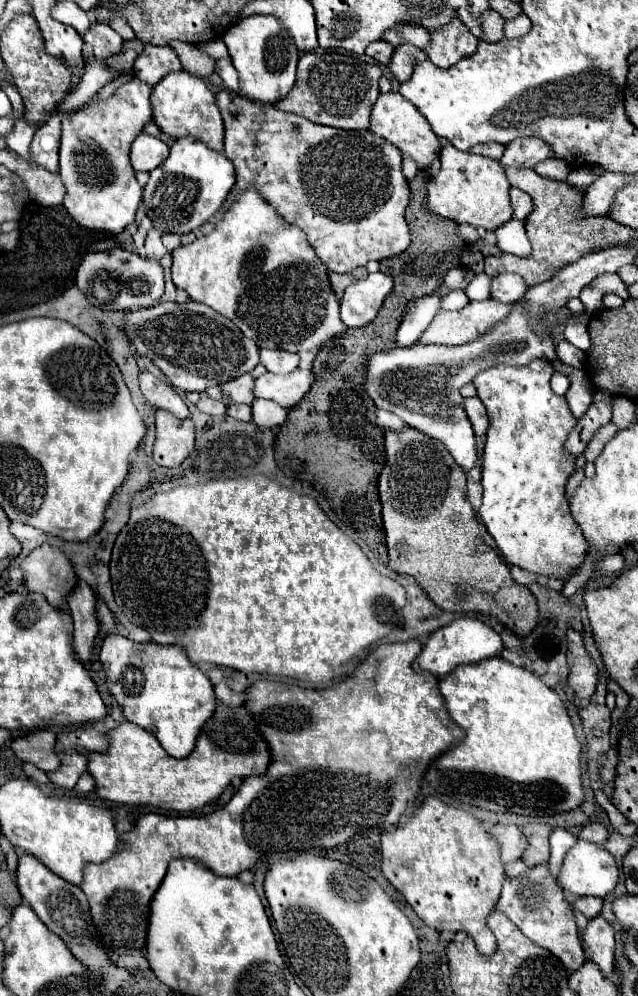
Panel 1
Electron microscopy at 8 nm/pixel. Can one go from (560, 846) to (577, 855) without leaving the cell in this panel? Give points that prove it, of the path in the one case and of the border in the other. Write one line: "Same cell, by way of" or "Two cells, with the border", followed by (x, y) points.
Two cells, with the border (556, 878), (558, 877), (564, 856), (568, 853), (568, 850), (577, 842), (577, 839)

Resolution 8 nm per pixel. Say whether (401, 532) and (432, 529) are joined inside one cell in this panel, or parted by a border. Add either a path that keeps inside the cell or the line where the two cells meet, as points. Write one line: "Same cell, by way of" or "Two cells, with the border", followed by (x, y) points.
Same cell, by way of (411, 537)

